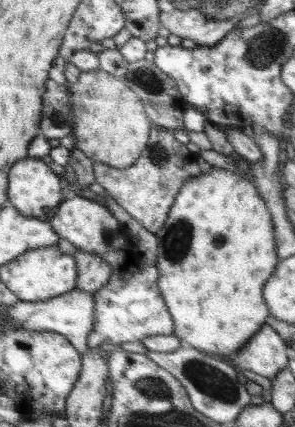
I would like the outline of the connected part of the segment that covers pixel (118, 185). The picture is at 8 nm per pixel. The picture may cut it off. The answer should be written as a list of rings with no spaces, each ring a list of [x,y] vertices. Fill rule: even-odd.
[[[153,125],[147,148],[129,167],[117,168],[103,162],[93,162],[95,181],[106,189],[108,196],[115,199],[133,219],[154,234],[167,220],[181,186],[189,178],[201,174],[197,154],[191,153],[184,144],[176,141],[173,135],[173,130]]]

